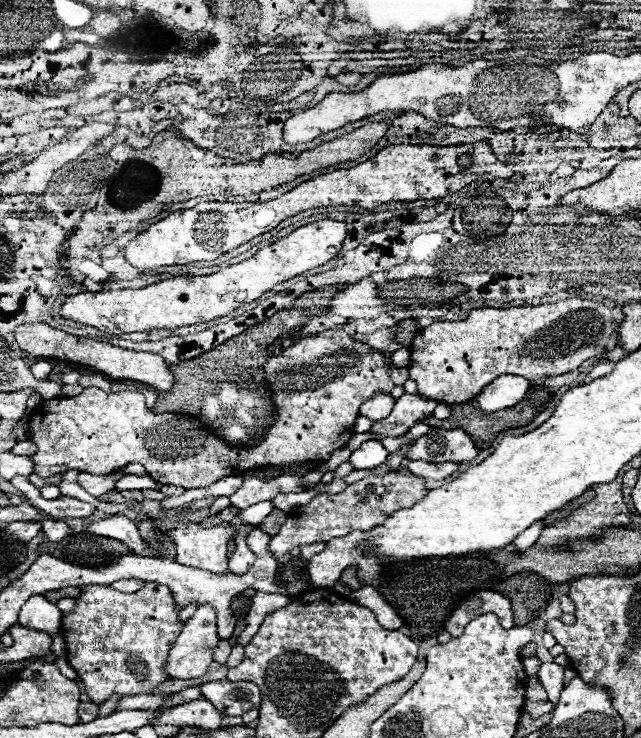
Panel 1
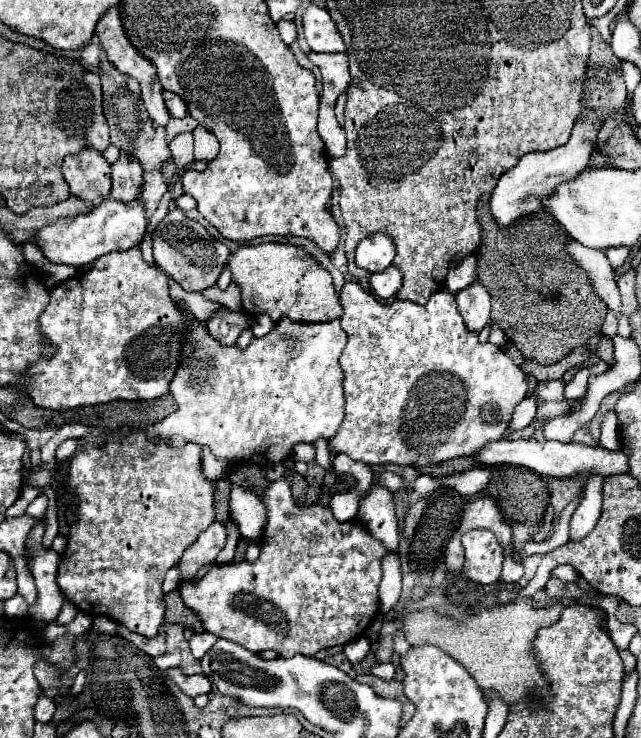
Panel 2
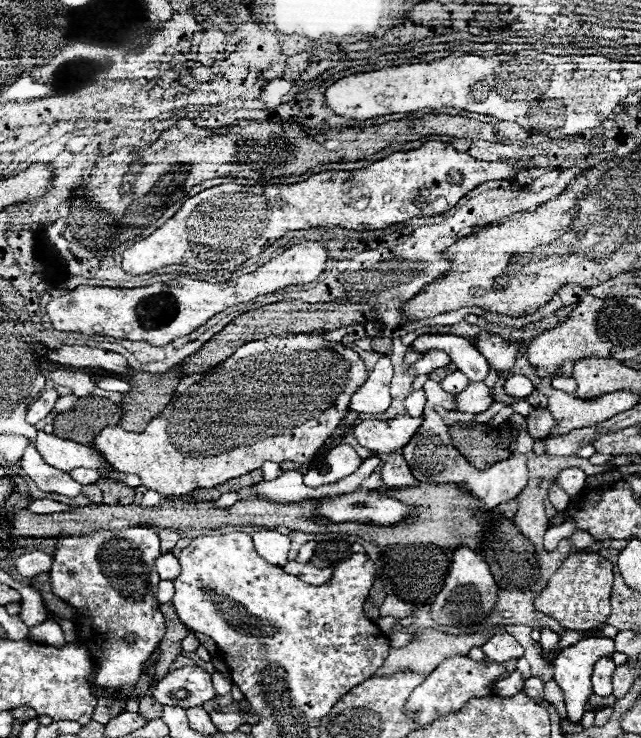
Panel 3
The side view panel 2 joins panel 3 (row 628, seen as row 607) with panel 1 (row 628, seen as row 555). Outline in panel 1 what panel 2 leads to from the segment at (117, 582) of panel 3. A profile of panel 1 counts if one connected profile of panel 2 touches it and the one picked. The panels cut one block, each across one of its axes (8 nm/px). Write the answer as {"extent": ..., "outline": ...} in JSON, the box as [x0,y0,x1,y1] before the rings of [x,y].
{"extent":[62,584,184,704],"outline":[[[144,584],[142,590],[132,594],[112,590],[110,586],[86,586],[86,590],[82,590],[82,594],[76,598],[76,604],[78,606],[72,612],[64,614],[62,618],[66,660],[78,672],[78,678],[84,682],[84,692],[90,696],[92,702],[96,704],[106,702],[106,698],[110,698],[112,694],[132,696],[134,678],[138,678],[138,690],[140,690],[140,680],[154,680],[154,688],[158,688],[162,682],[168,680],[168,674],[164,670],[166,654],[170,652],[174,638],[178,638],[184,626],[184,622],[178,620],[180,608],[176,606],[168,586]]]}

